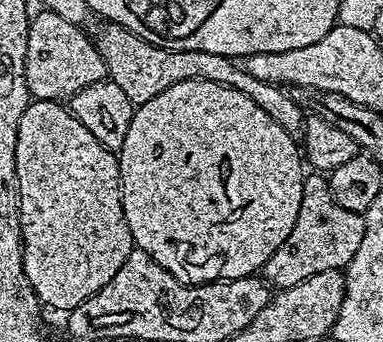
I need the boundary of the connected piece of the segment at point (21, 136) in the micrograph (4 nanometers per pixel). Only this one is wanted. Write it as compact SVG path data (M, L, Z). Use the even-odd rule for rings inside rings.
M31 101L24 116L20 116L20 132L16 132L16 180L20 184L20 232L22 233L22 248L24 256L24 272L28 276L28 284L34 289L34 294L43 307L51 306L54 310L69 312L74 310L84 300L88 300L93 294L98 294L120 267L124 260L136 249L132 240L132 232L128 228L128 220L124 220L124 204L122 203L122 185L120 184L120 168L118 167L118 155L113 150L104 148L80 120L71 114L69 109L61 101L44 102Z

